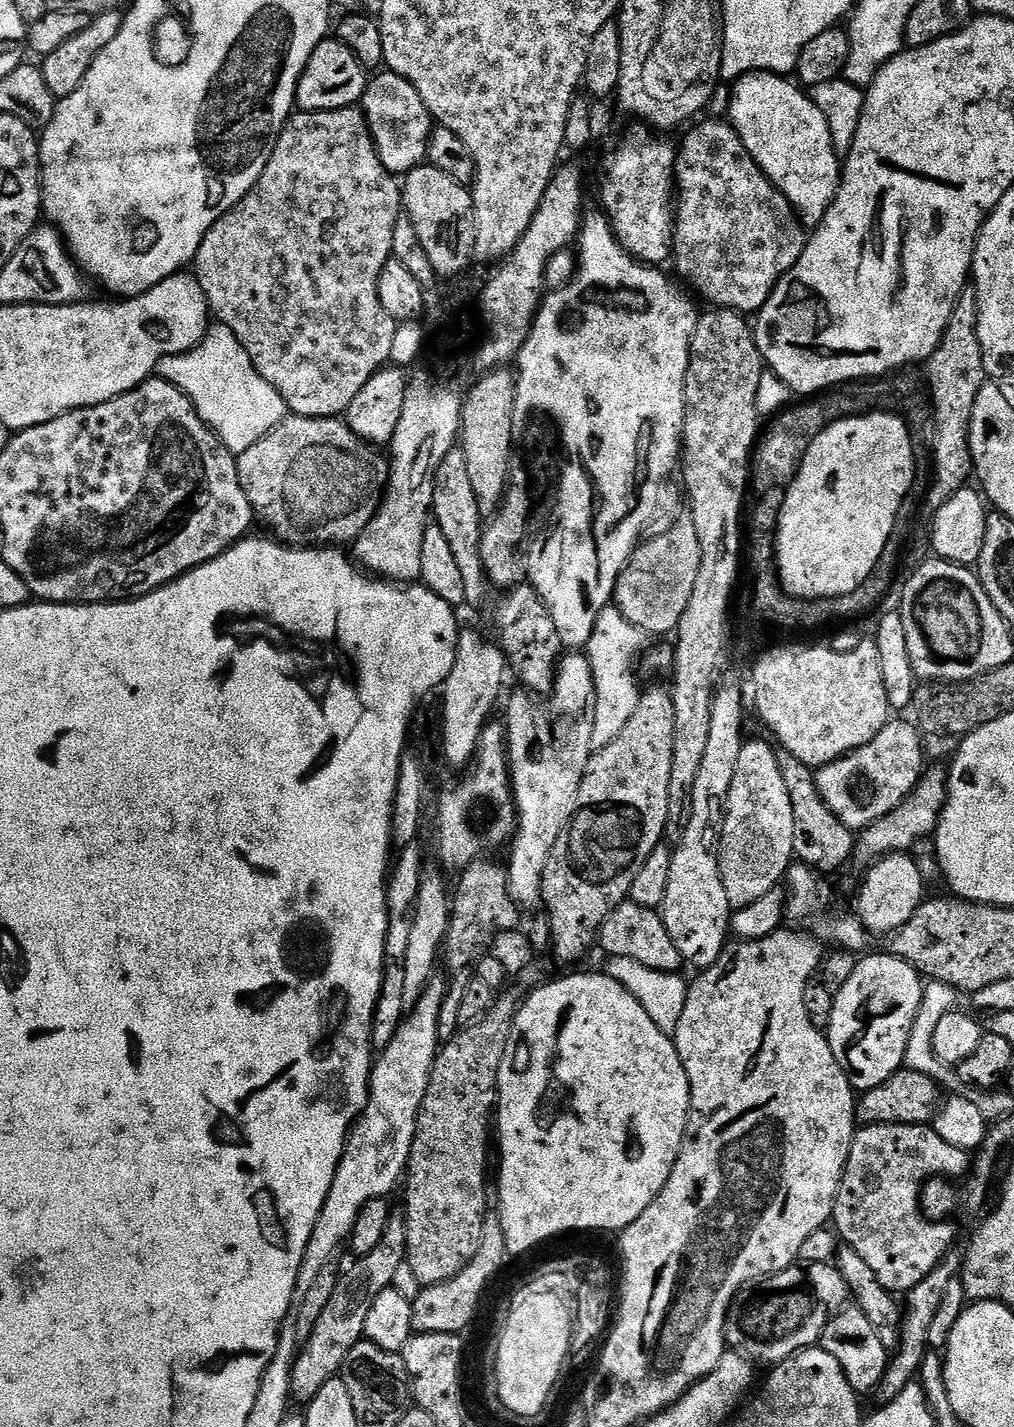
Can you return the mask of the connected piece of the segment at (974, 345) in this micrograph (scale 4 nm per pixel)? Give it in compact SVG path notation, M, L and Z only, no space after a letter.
M969 286L956 299L940 345L923 365L928 375L926 388L930 393L930 412L932 408L932 489L928 492L929 509L932 510L941 508L958 489L965 487L974 472L972 455L968 449L968 427L974 398L978 398L978 390L982 390L986 383L982 346L978 342L976 329L977 318L976 290Z

